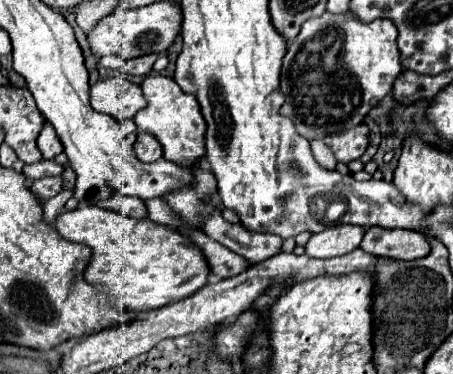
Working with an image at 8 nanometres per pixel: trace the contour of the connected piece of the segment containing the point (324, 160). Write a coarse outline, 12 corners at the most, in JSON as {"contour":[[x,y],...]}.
{"contour":[[312,140],[314,158],[326,168],[336,168],[332,150],[322,140]]}

